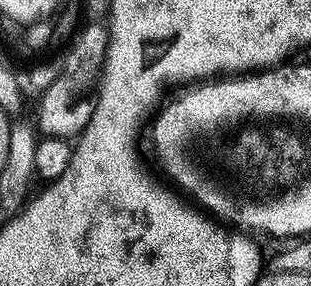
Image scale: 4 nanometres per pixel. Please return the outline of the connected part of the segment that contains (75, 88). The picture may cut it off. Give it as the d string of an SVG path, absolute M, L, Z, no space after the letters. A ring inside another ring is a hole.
M90 22L82 28L69 39L66 59L60 62L61 77L40 94L36 126L47 138L74 140L78 133L81 135L85 131L94 115L96 80L101 79L104 73L110 32L103 23L101 26L98 22Z

